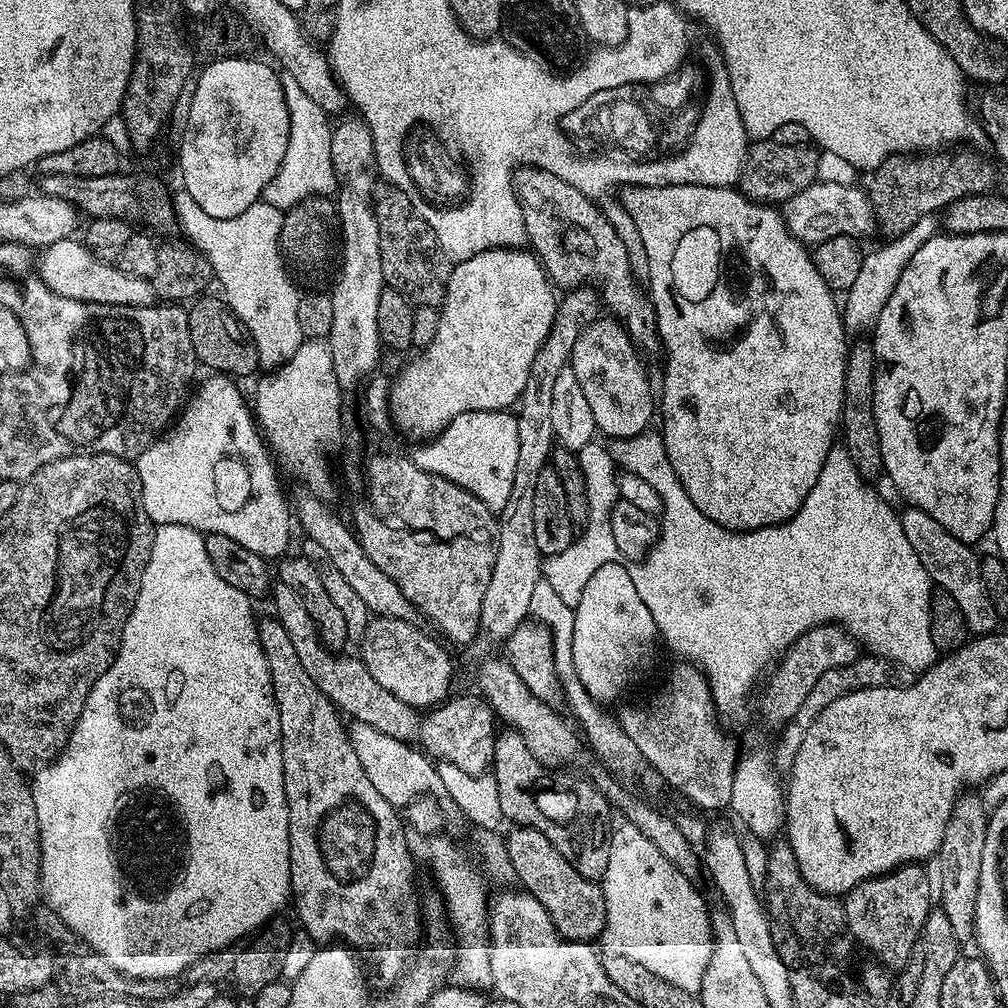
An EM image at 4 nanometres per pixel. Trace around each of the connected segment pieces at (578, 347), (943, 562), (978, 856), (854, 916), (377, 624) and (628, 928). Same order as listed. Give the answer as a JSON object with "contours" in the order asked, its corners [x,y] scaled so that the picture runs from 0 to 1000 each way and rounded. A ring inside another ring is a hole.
{"contours":[[[[610,315],[597,316],[588,316],[587,320],[577,327],[569,342],[565,363],[577,382],[577,391],[581,391],[581,400],[585,407],[589,407],[592,430],[599,435],[619,438],[629,431],[644,428],[646,421],[643,420],[647,413],[649,417],[649,389],[647,393],[647,381],[643,378],[643,369],[639,366],[638,359],[635,358],[636,350],[624,335],[619,322]]],[[[904,502],[898,503],[898,508],[892,509],[895,518],[895,530],[907,542],[907,550],[911,550],[911,558],[915,558],[917,567],[925,575],[929,583],[938,585],[946,597],[954,605],[956,620],[961,628],[968,631],[978,631],[990,623],[990,612],[986,605],[986,597],[982,597],[982,589],[978,589],[978,581],[974,581],[974,569],[972,568],[973,553],[967,552],[965,541],[955,540],[938,522],[933,522],[915,506]]],[[[953,789],[944,810],[938,815],[938,827],[931,846],[933,873],[931,869],[931,897],[942,911],[942,919],[949,933],[963,934],[966,929],[966,899],[970,891],[970,867],[974,863],[974,835],[978,835],[978,819],[981,803],[977,802],[971,789]]],[[[913,855],[895,857],[878,869],[856,873],[836,890],[842,927],[858,945],[868,949],[878,961],[892,962],[899,958],[906,940],[910,939],[919,911],[927,904],[927,873],[921,870],[917,860]]],[[[386,611],[366,614],[365,623],[359,632],[359,654],[363,665],[371,669],[371,677],[375,677],[379,685],[387,685],[391,692],[399,692],[399,696],[403,696],[408,702],[425,704],[445,693],[444,686],[448,683],[448,655],[435,636],[428,635],[419,624],[412,623],[413,621],[410,616],[392,615]]],[[[622,815],[610,818],[603,831],[603,854],[597,870],[601,919],[593,937],[602,947],[625,950],[665,978],[690,986],[706,949],[706,914],[697,891],[679,868],[633,819]]]]}

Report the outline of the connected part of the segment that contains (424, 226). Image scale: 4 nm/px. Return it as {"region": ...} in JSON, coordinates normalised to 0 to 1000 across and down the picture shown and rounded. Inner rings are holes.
{"region":[[[379,181],[370,188],[372,215],[375,216],[376,248],[382,283],[403,295],[414,305],[436,305],[445,284],[450,265],[427,223],[409,206],[393,186]]]}

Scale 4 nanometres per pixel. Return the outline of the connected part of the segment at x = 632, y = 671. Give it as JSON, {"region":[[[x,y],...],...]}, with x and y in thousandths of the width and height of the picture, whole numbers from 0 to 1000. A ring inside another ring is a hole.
{"region":[[[611,560],[595,562],[595,566],[589,568],[585,577],[581,577],[577,597],[569,609],[569,665],[573,665],[577,681],[581,681],[588,694],[603,700],[607,693],[613,693],[622,685],[627,670],[633,670],[634,663],[642,661],[643,647],[649,646],[651,639],[653,624],[649,609],[645,609],[641,605],[641,597],[633,593],[633,581],[629,581],[626,566]]]}

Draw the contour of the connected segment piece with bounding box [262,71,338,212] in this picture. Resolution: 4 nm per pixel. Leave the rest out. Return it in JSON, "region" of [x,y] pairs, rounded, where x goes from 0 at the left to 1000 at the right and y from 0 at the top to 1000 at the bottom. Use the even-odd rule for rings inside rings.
{"region":[[[278,71],[278,84],[284,97],[284,109],[288,109],[288,141],[284,141],[284,153],[280,157],[280,165],[276,165],[276,173],[272,173],[268,181],[264,181],[260,198],[265,205],[276,210],[283,210],[310,194],[328,195],[335,184],[331,173],[331,161],[327,157],[330,124],[325,123],[326,112],[321,111],[319,105],[315,105],[315,101],[312,101],[312,97],[308,97],[308,93],[304,93],[304,89],[300,89],[300,85],[296,85],[296,80],[286,71]]]}

